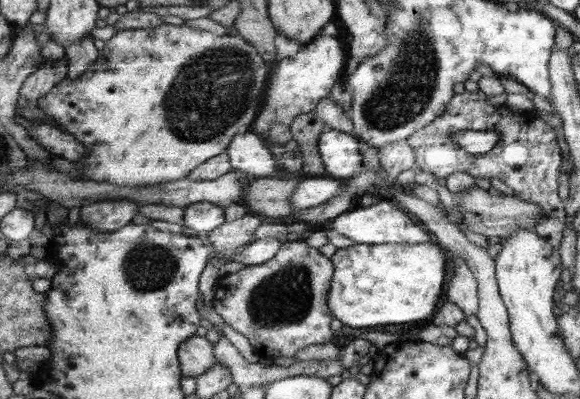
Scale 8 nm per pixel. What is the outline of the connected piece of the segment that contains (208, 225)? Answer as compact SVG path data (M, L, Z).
M197 202L183 208L184 225L200 236L213 233L218 226L224 225L224 212L220 205L210 202Z

